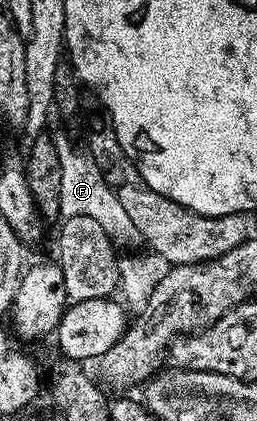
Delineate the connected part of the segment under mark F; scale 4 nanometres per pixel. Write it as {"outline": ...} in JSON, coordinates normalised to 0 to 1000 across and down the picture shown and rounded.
{"outline":[[[249,316],[214,318],[206,335],[214,340],[214,356],[226,359],[230,394],[241,413],[237,480],[230,485],[237,513],[253,518],[284,515],[288,511],[339,511],[350,520],[370,520],[393,532],[397,544],[412,558],[424,558],[440,582],[475,591],[479,587],[514,587],[498,591],[533,589],[521,584],[533,580],[545,582],[556,575],[553,558],[482,499],[444,451],[412,435],[405,420],[397,420],[397,411],[389,411],[385,399],[339,352],[323,347],[296,349],[292,340]]]}

